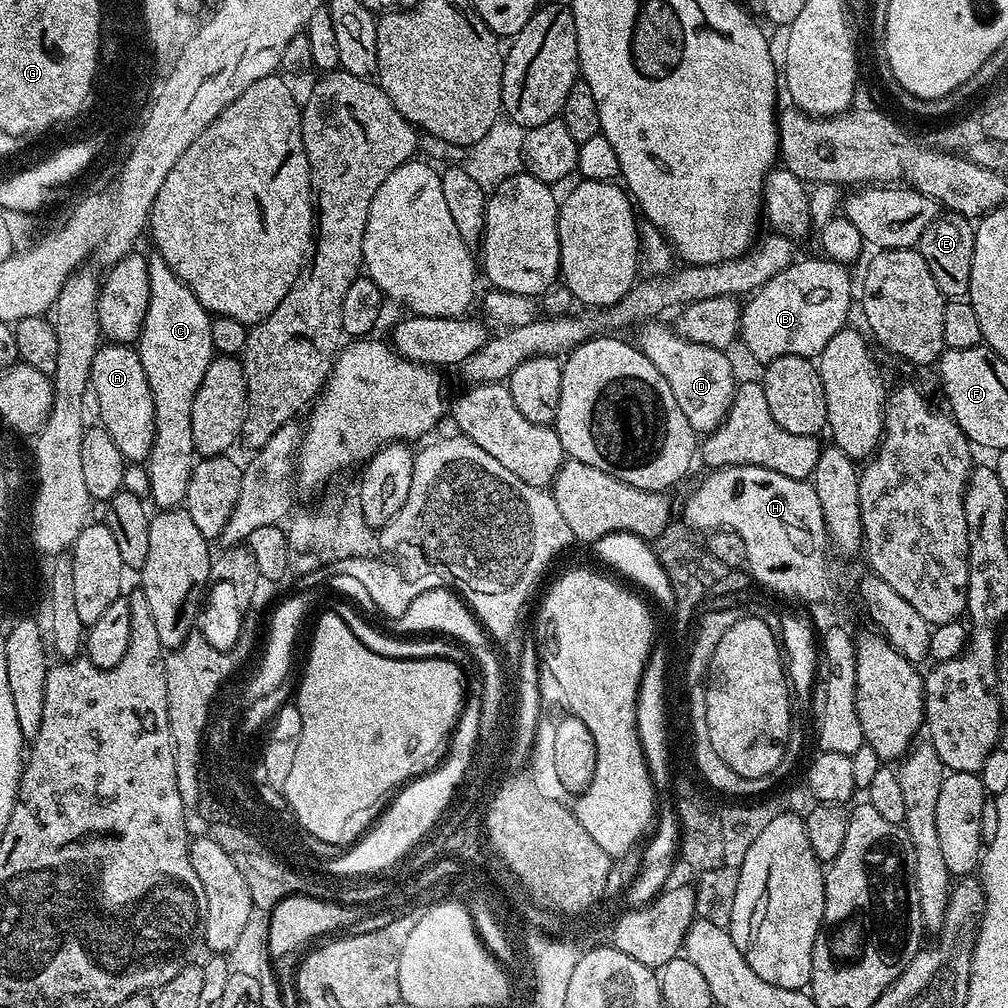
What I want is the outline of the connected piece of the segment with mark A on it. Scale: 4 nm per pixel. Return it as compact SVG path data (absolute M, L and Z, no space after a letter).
M115 342L101 343L92 363L91 395L96 395L96 408L100 411L99 423L114 438L114 446L122 450L125 461L147 461L156 433L154 400L142 370L140 353L135 347Z

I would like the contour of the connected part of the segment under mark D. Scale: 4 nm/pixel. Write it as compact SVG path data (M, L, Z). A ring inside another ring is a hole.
M644 322L639 325L640 333L634 337L634 343L654 366L658 366L658 374L666 378L666 386L670 386L670 394L674 394L674 402L686 414L686 422L698 434L713 432L724 421L732 405L736 393L738 377L732 373L732 364L728 361L727 351L711 348L698 342L690 342L682 338L671 327L660 322Z

